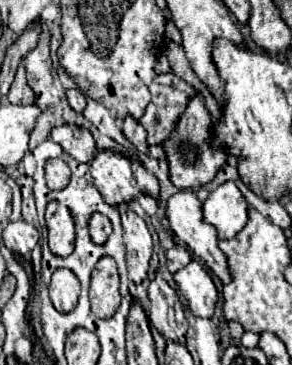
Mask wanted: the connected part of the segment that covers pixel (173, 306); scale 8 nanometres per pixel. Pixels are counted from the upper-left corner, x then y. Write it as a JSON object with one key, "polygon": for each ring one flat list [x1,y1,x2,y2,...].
{"polygon":[[155,274,149,286,149,322,157,328,165,340,185,344,185,332,187,332,187,320,183,314,183,306,175,294,173,288,161,278,161,274]]}

